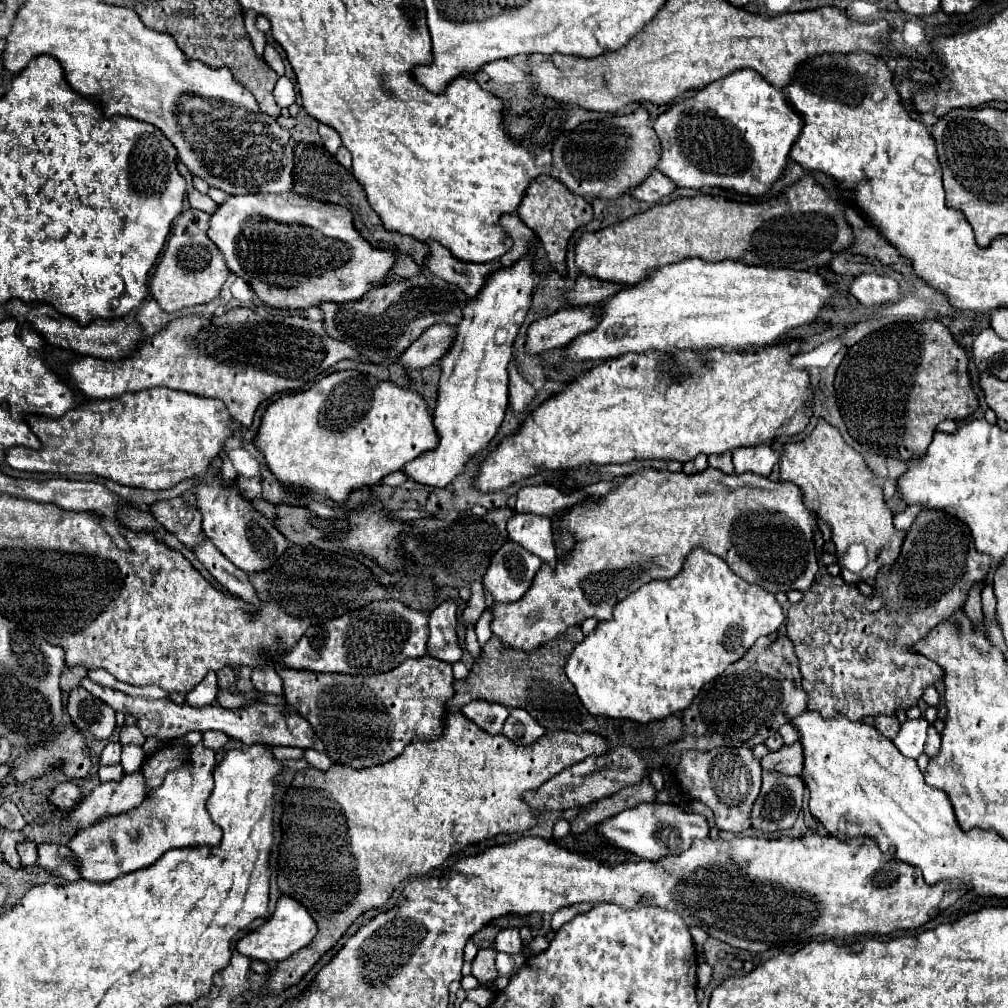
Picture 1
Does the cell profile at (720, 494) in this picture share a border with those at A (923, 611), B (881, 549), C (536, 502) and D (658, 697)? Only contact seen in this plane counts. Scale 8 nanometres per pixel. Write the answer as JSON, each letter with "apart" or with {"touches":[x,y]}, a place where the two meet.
{"A":{"touches":[809,587]},"B":{"touches":[803,496]},"C":{"touches":[611,490]},"D":{"touches":[681,572]}}

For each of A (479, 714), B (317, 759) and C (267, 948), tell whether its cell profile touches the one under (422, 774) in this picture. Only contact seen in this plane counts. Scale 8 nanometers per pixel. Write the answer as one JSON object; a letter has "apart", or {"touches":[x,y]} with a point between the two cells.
{"A":{"touches":[478,725]},"B":{"touches":[320,769]},"C":{"touches":[311,917]}}

